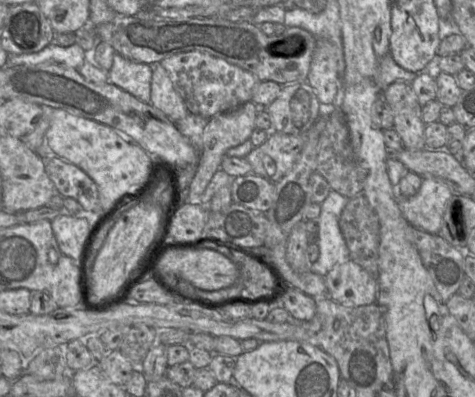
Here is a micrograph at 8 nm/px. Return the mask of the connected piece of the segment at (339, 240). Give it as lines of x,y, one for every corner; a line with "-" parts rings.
331,190
327,198
321,203
318,217
319,248
318,259
310,266
310,271
325,276
334,267
350,260
350,252
339,227
340,215
351,198

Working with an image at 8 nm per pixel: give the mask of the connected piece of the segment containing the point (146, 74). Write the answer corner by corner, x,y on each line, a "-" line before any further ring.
115,52
108,81
142,102
151,103
152,72
152,65
129,60

